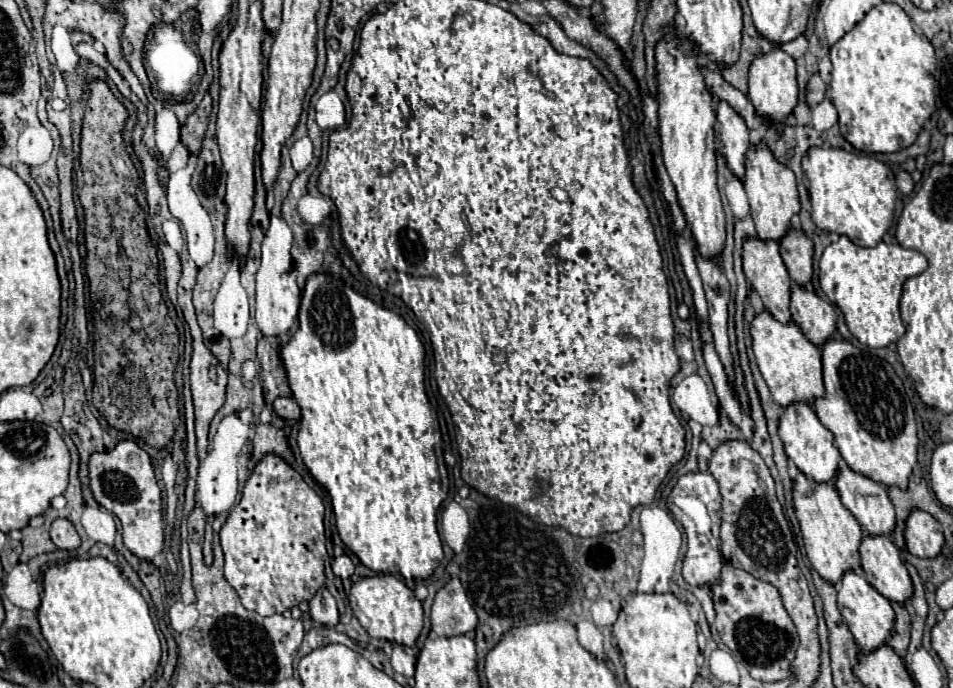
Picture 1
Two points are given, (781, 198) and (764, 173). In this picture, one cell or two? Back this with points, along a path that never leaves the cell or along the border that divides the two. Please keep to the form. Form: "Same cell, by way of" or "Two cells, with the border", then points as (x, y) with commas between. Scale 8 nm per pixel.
Same cell, by way of (773, 186)

